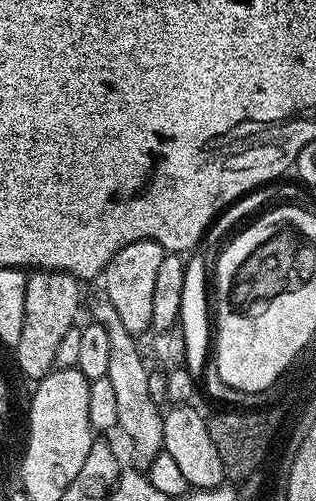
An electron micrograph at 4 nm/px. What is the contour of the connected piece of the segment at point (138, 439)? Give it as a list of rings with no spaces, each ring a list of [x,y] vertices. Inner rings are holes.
[[[106,301],[95,307],[94,322],[100,323],[109,333],[109,373],[106,379],[113,381],[113,397],[117,400],[118,430],[131,438],[131,447],[143,465],[151,462],[163,448],[163,415],[151,396],[151,383],[147,380],[147,367],[139,356],[136,336],[130,335],[117,317],[117,309]]]

